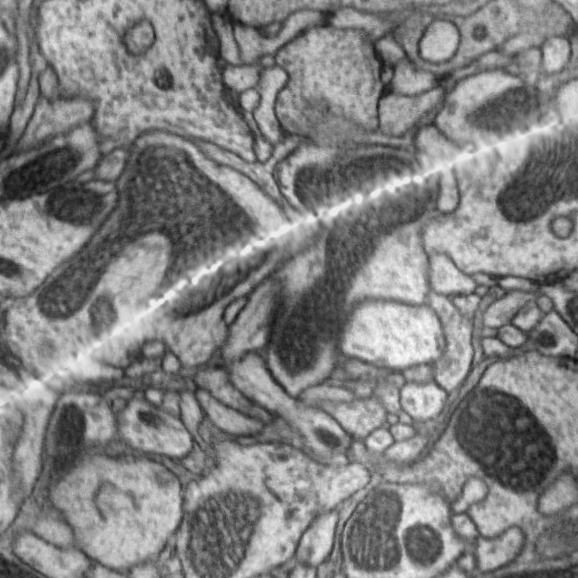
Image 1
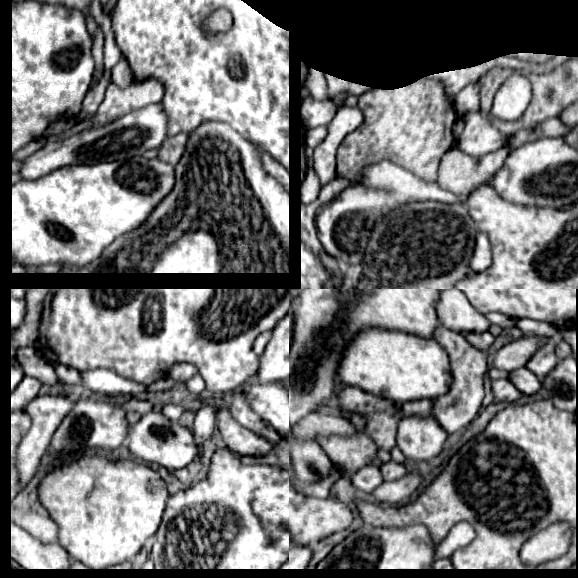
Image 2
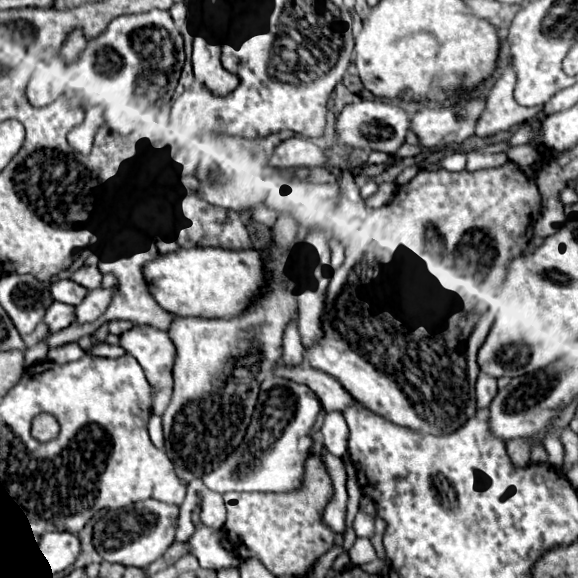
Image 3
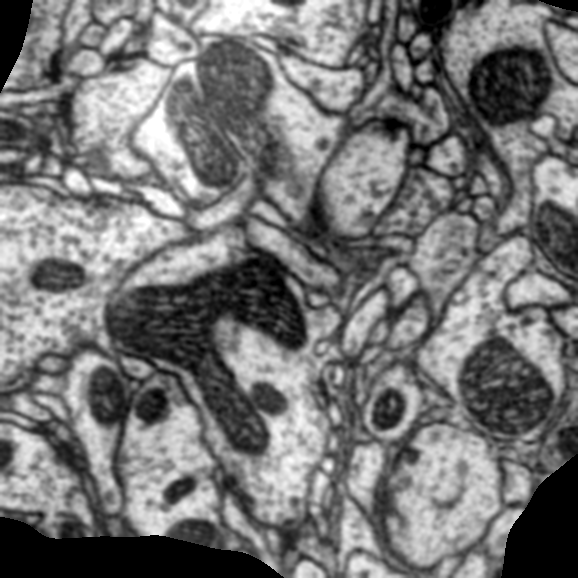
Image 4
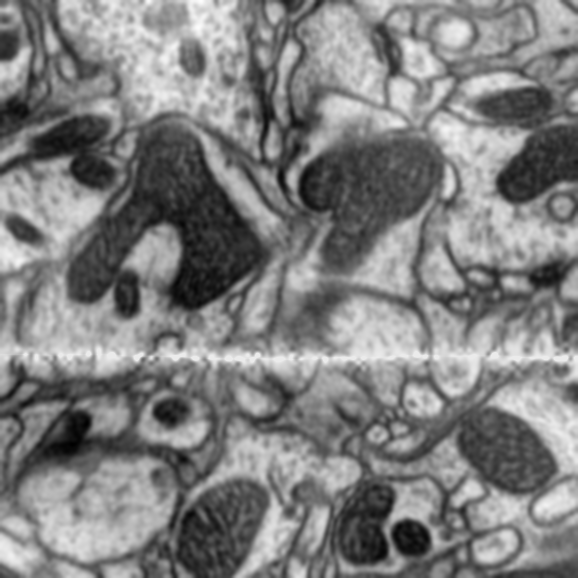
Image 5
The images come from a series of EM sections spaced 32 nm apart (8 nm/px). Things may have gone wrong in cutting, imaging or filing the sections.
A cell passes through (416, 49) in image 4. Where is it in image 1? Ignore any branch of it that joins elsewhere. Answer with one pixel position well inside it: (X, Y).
(510, 334)

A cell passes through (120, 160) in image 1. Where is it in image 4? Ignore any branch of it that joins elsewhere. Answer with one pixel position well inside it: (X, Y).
(139, 367)

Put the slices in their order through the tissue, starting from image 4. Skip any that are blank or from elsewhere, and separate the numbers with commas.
4, 3, 5, 2, 1

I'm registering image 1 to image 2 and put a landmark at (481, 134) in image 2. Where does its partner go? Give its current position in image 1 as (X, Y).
(413, 76)

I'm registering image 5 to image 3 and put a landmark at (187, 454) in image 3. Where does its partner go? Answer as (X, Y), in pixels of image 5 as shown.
(420, 156)

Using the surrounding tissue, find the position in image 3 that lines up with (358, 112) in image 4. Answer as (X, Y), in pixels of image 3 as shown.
(162, 321)

